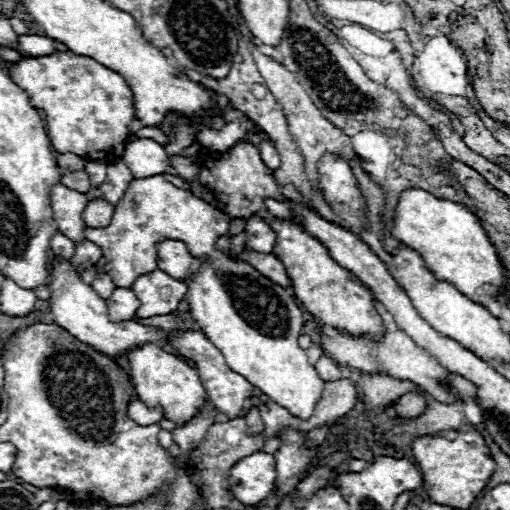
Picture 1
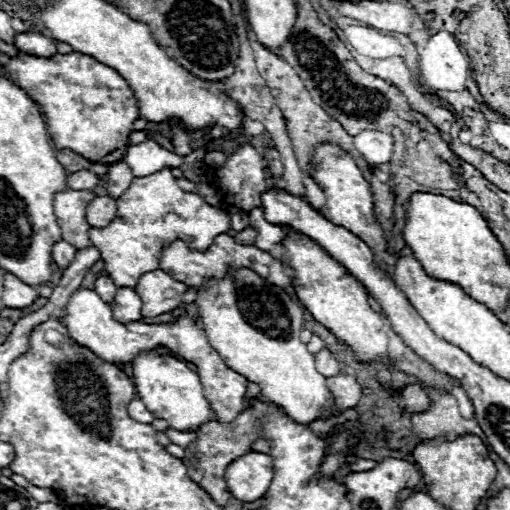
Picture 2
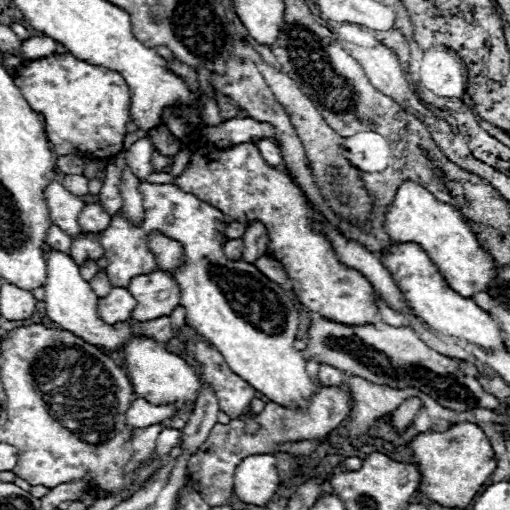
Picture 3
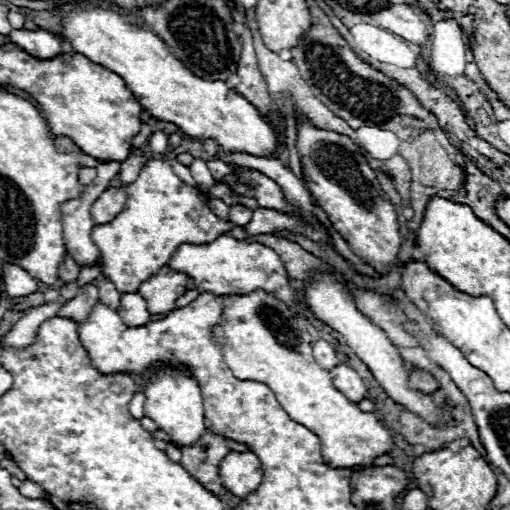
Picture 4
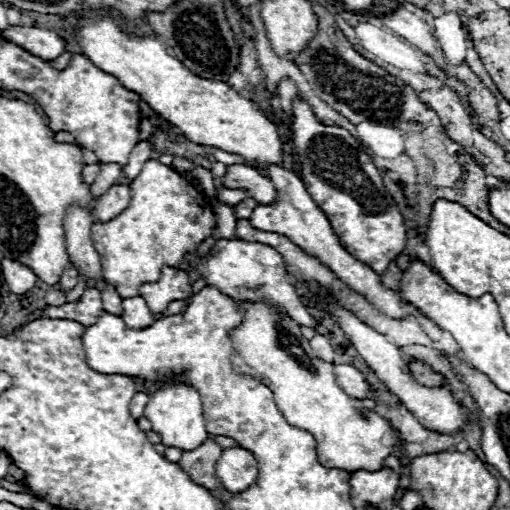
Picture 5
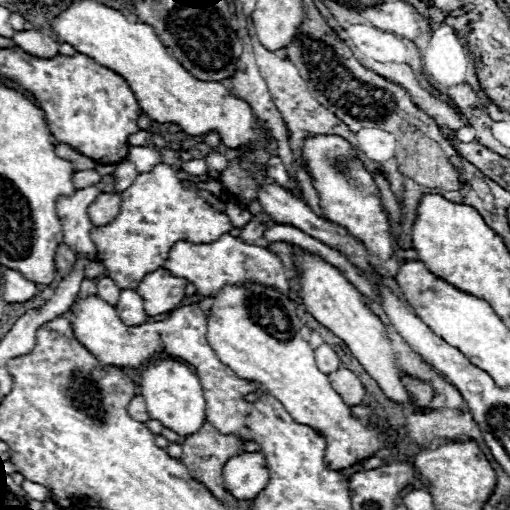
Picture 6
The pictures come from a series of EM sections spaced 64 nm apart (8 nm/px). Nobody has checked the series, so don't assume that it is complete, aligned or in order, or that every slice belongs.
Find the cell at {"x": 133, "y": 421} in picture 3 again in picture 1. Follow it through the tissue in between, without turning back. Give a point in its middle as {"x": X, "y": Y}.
{"x": 138, "y": 411}

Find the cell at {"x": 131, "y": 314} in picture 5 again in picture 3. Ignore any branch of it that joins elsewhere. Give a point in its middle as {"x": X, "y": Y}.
{"x": 116, "y": 308}

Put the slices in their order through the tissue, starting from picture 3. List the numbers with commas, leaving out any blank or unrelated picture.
3, 1, 2, 6, 4, 5

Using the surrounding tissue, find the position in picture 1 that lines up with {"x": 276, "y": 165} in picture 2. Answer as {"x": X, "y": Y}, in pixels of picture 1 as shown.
{"x": 276, "y": 165}

